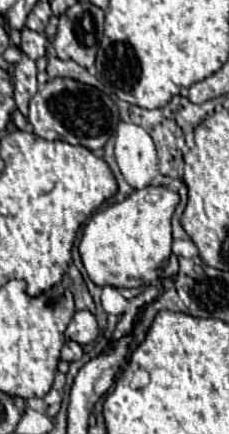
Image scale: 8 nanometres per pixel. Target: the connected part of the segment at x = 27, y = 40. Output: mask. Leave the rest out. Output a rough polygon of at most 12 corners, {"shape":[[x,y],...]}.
{"shape":[[21,29],[21,51],[33,61],[47,53],[43,33]]}

